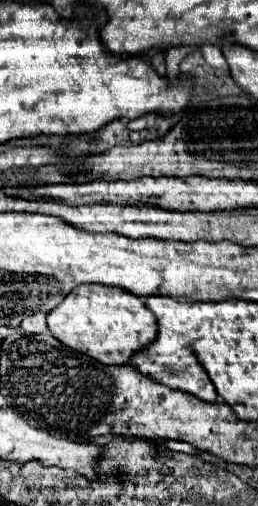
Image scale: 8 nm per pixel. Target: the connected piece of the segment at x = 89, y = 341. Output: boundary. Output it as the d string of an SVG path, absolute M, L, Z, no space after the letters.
M91 285L89 297L69 293L53 311L47 313L47 327L51 335L63 345L85 353L105 365L129 363L131 355L143 349L157 335L155 315L137 295L121 287L105 285Z

